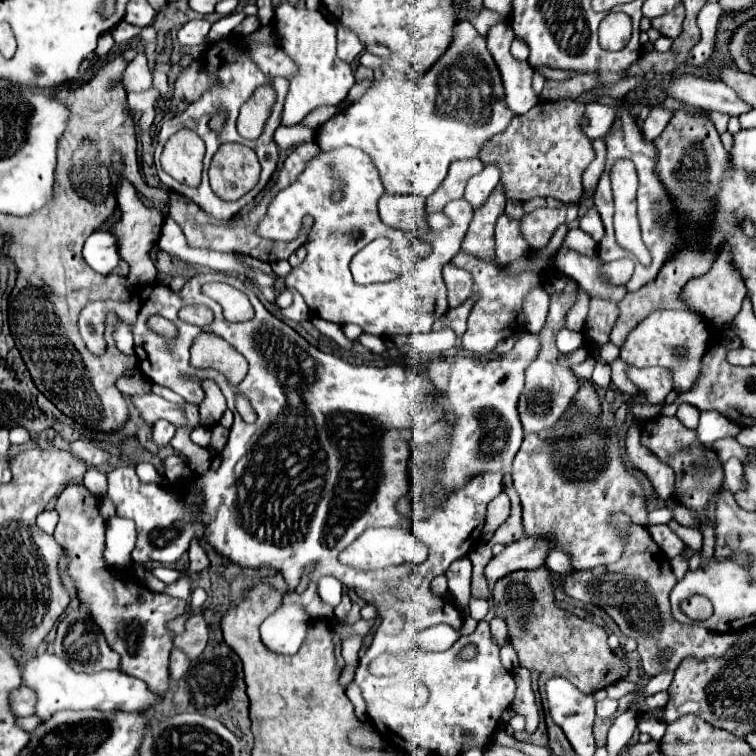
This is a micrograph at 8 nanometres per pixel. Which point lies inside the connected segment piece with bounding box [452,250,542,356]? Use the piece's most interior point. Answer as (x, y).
(500, 296)

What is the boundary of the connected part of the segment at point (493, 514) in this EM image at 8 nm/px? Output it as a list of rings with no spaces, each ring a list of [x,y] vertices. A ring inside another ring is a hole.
[[[502,492],[498,498],[494,498],[490,504],[488,504],[488,512],[486,512],[486,524],[484,524],[484,538],[490,540],[492,534],[498,530],[498,526],[510,516],[510,500],[508,496]]]

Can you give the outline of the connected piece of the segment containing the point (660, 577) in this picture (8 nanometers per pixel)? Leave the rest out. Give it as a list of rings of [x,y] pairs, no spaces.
[[[626,514],[612,516],[612,526],[618,532],[626,534],[626,544],[624,544],[624,552],[622,552],[620,560],[614,562],[614,564],[608,564],[608,566],[596,566],[596,568],[590,568],[590,570],[574,570],[572,574],[566,574],[566,576],[562,574],[560,582],[564,586],[564,592],[570,594],[578,602],[598,604],[618,624],[618,628],[628,638],[634,638],[636,644],[638,644],[638,654],[642,658],[644,672],[650,674],[650,676],[656,676],[656,674],[666,672],[666,670],[676,670],[678,664],[684,658],[696,658],[696,660],[722,658],[738,642],[738,634],[718,634],[718,632],[710,632],[710,630],[698,628],[698,626],[680,626],[670,614],[670,600],[668,600],[668,596],[670,596],[672,588],[676,586],[676,578],[672,574],[668,556],[652,540],[652,536],[648,534],[646,526],[630,522],[630,518]]]

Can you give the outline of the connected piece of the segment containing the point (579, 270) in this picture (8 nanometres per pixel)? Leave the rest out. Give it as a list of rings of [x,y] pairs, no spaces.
[[[560,248],[552,266],[556,266],[556,270],[560,270],[564,276],[568,278],[576,278],[576,282],[590,294],[590,296],[602,296],[602,298],[610,298],[612,302],[618,302],[624,294],[626,288],[624,286],[610,286],[600,278],[600,260],[598,256],[582,256],[578,252]]]

